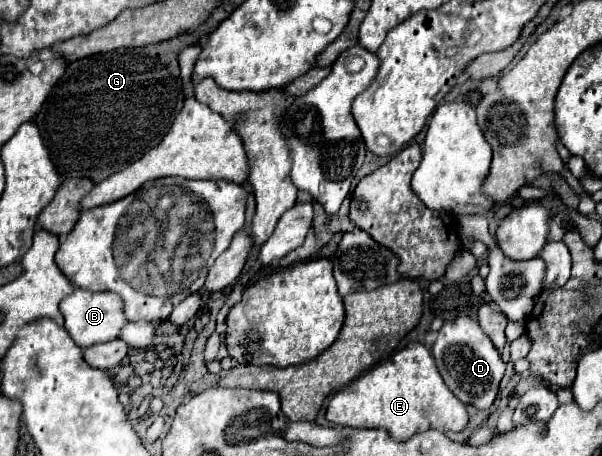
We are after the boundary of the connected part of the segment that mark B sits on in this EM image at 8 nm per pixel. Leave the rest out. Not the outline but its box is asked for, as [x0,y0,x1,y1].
[60,288,126,348]

